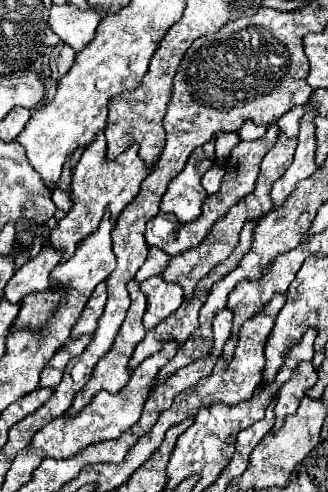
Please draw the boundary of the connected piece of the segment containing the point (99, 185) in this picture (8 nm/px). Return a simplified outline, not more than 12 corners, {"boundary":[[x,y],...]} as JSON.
{"boundary":[[99,133],[73,171],[73,209],[49,243],[73,257],[109,207],[111,219],[153,171],[137,143],[107,159]]}

